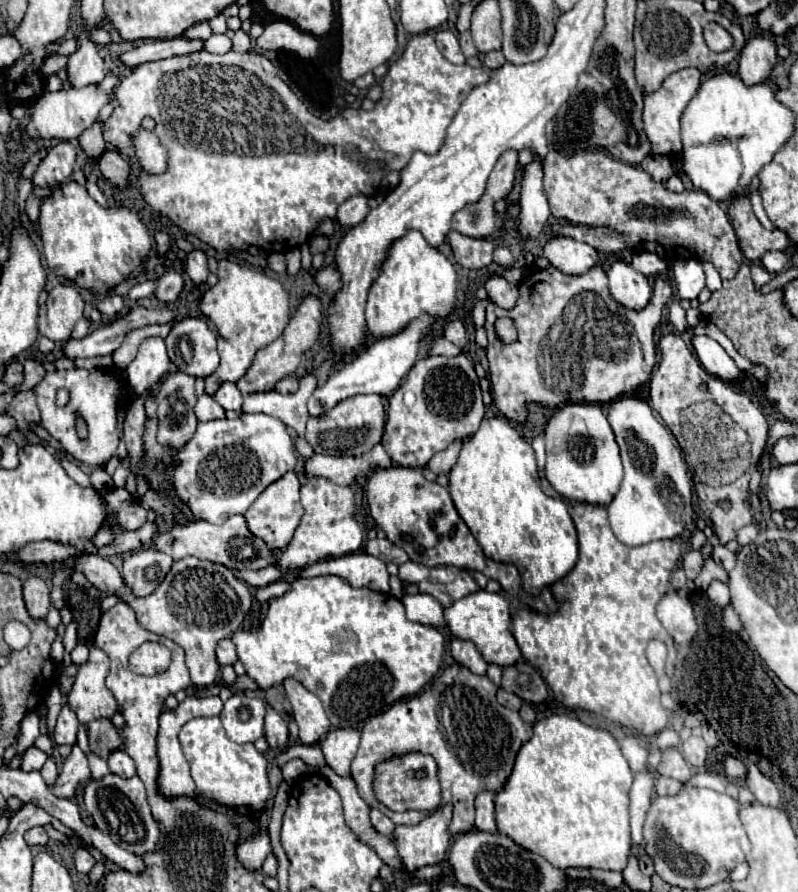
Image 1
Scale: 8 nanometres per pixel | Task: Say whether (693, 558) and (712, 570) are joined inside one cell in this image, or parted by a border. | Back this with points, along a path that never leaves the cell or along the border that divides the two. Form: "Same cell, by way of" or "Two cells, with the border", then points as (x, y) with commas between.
Two cells, with the border (693, 582), (699, 576), (699, 573), (702, 571), (708, 558)

